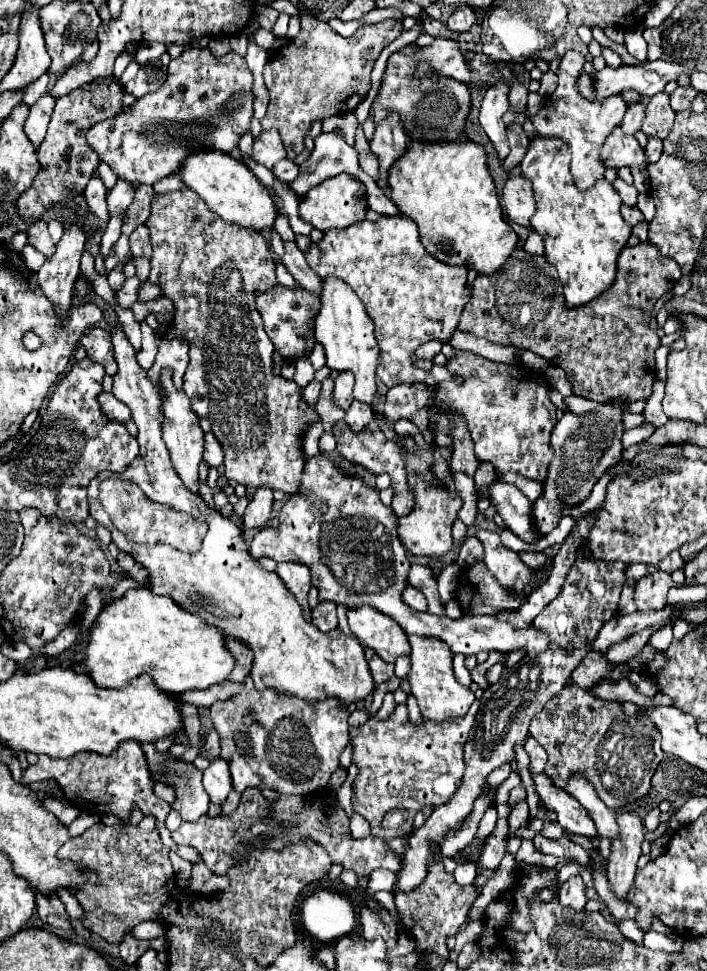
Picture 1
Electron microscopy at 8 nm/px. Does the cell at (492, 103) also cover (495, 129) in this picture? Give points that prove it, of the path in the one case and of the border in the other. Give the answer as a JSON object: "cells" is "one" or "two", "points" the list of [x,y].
{"cells":"one","points":[[490,116]]}

